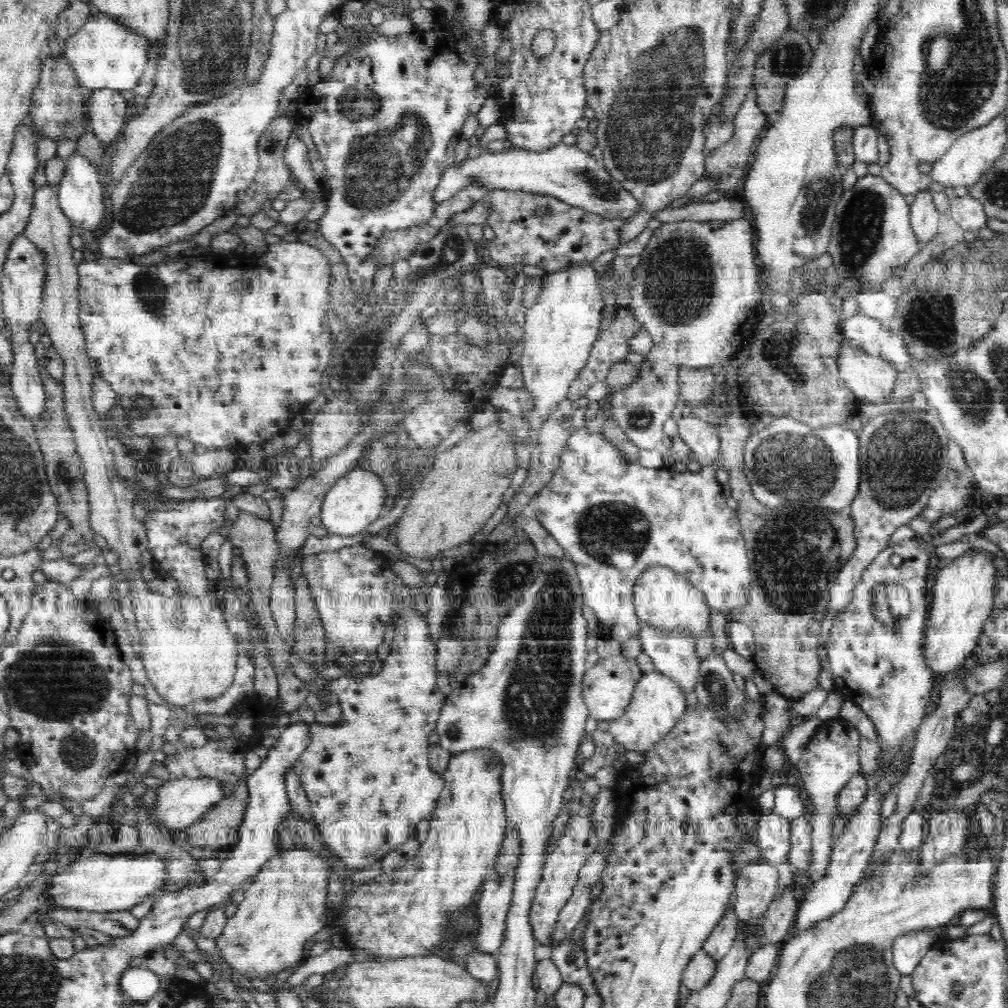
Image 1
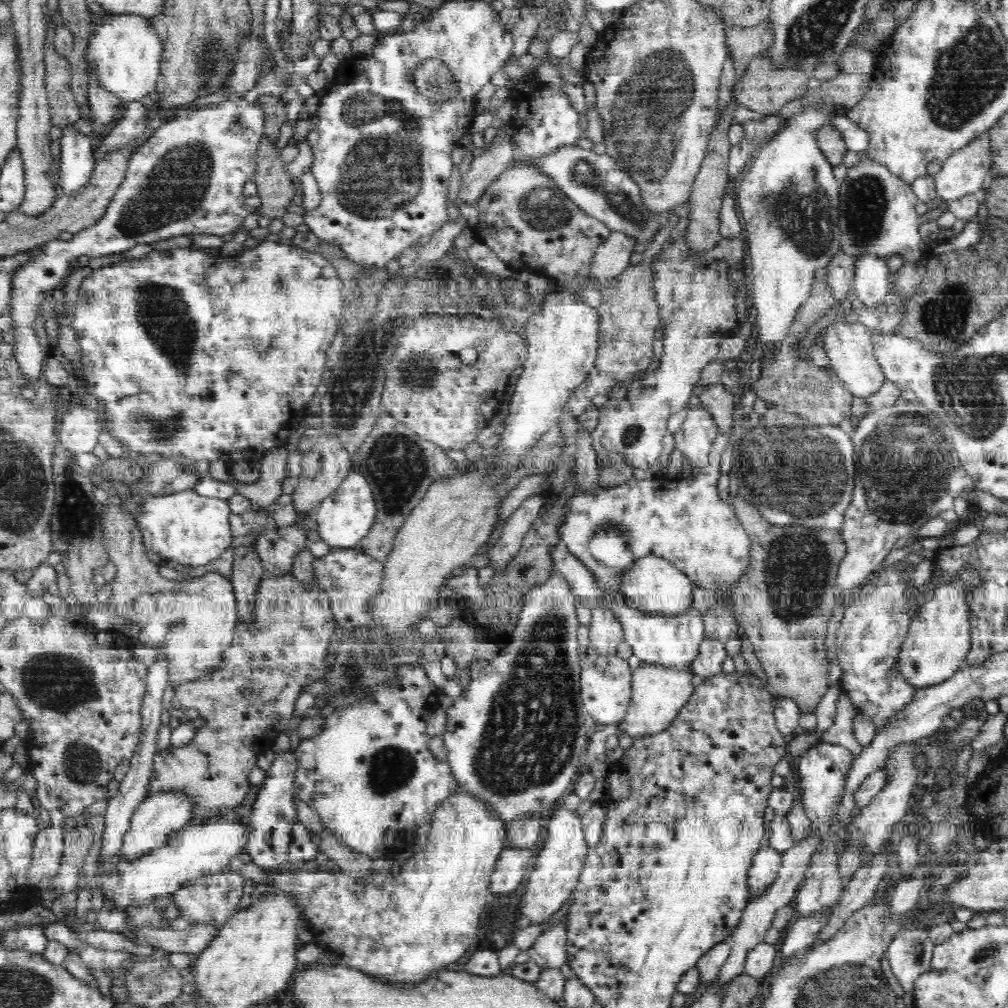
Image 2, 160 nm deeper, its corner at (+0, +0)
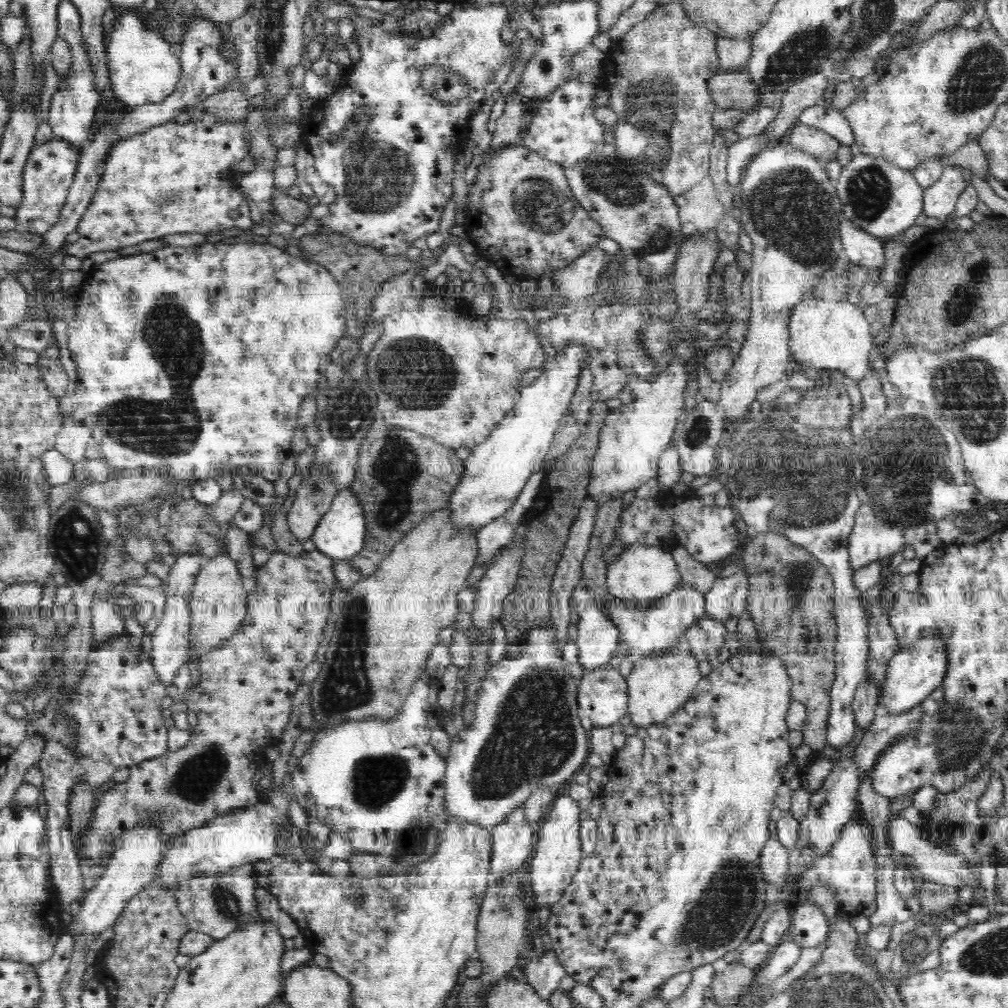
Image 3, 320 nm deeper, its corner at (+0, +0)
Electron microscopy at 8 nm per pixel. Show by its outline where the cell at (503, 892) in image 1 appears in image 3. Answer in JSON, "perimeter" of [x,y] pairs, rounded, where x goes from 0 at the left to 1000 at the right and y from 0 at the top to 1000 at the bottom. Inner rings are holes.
{"perimeter":[[[521,799],[508,807],[502,814],[489,820],[488,859],[485,861],[486,876],[512,868],[524,856],[524,849],[531,841],[532,825],[523,813]]]}

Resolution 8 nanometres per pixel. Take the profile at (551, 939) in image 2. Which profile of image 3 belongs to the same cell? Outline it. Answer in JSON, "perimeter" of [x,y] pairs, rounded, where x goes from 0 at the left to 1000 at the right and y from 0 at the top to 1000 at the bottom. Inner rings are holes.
{"perimeter":[[[547,940],[535,951],[522,955],[519,964],[520,969],[515,973],[524,975],[540,991],[546,990],[546,986],[555,980],[556,972],[563,966]]]}

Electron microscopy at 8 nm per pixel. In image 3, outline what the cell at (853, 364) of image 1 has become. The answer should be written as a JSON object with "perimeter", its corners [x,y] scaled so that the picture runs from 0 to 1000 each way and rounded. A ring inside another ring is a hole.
{"perimeter":[[[804,290],[802,296],[789,305],[789,311],[782,321],[785,359],[811,367],[831,367],[839,374],[853,379],[865,367],[861,357],[867,337],[863,325],[864,321],[850,303],[837,298],[808,299]]]}

